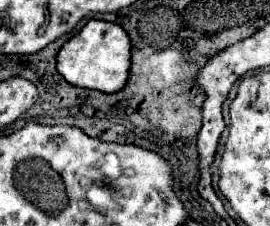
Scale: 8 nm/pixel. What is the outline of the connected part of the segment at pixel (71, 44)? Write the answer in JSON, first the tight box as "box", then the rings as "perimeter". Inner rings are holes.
{"box":[58,20,130,94],"perimeter":[[[90,20],[76,36],[72,36],[58,52],[58,72],[66,82],[80,88],[94,88],[114,94],[126,86],[130,72],[130,38],[120,24]]]}

